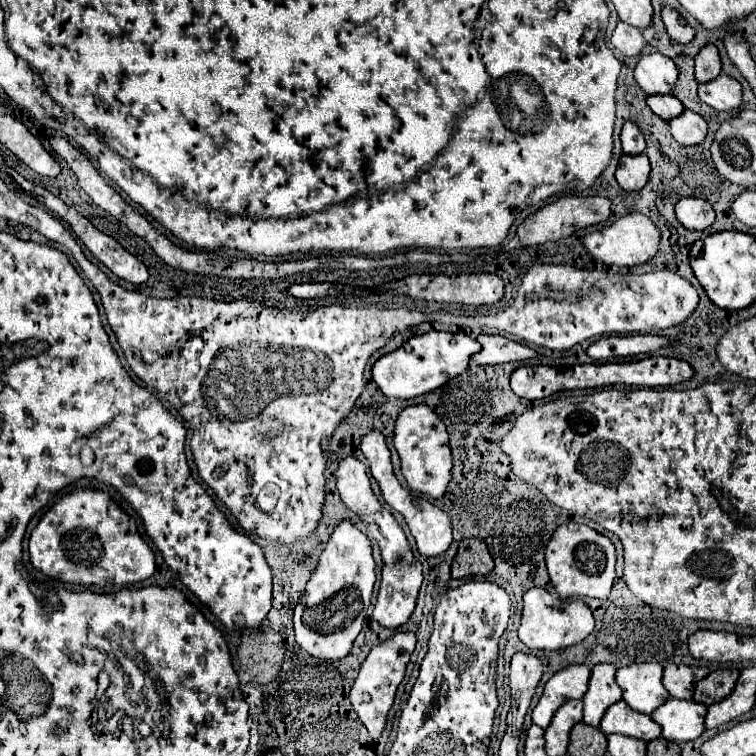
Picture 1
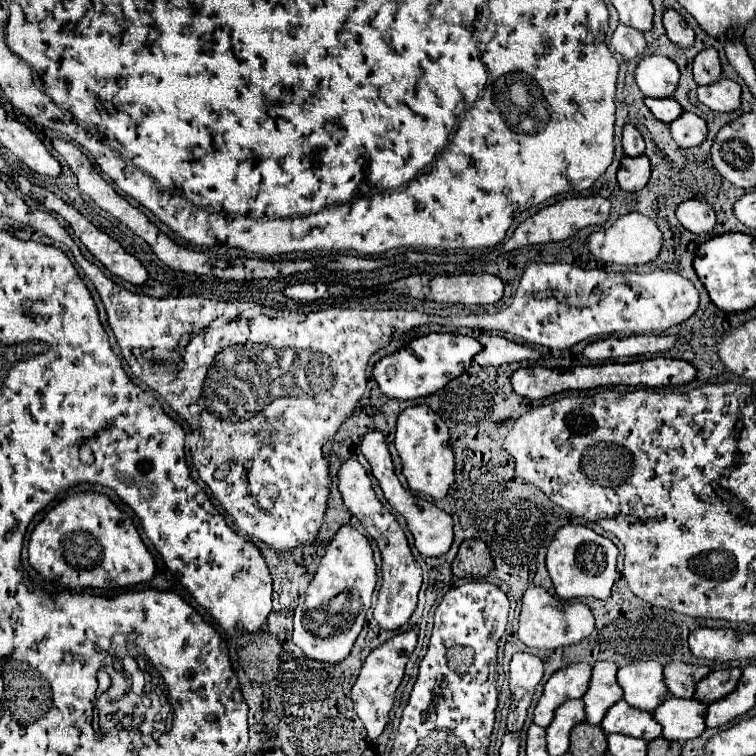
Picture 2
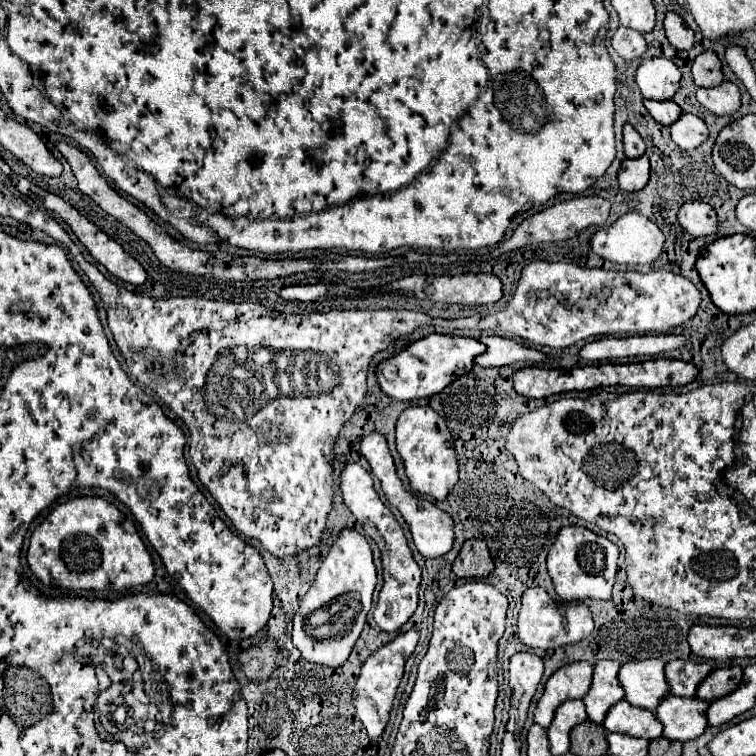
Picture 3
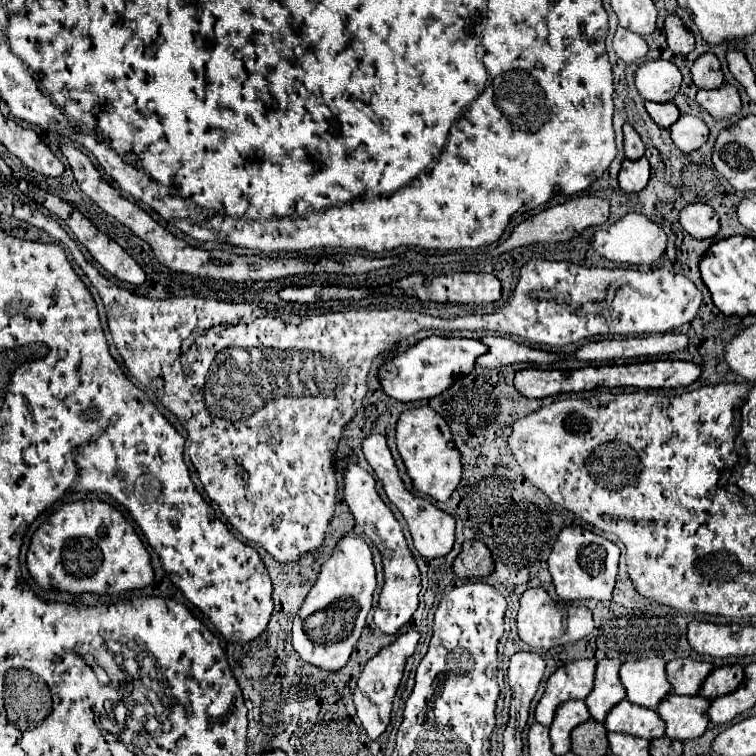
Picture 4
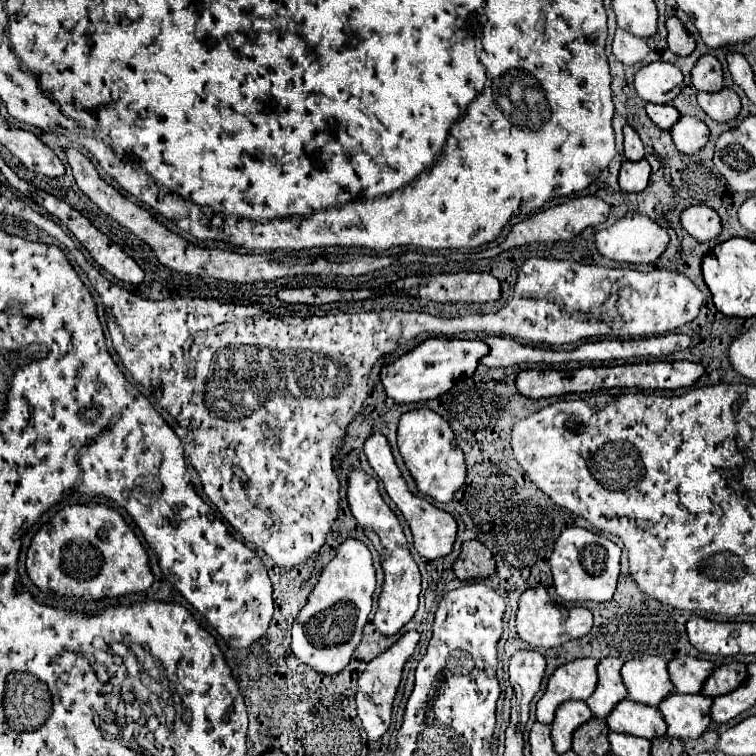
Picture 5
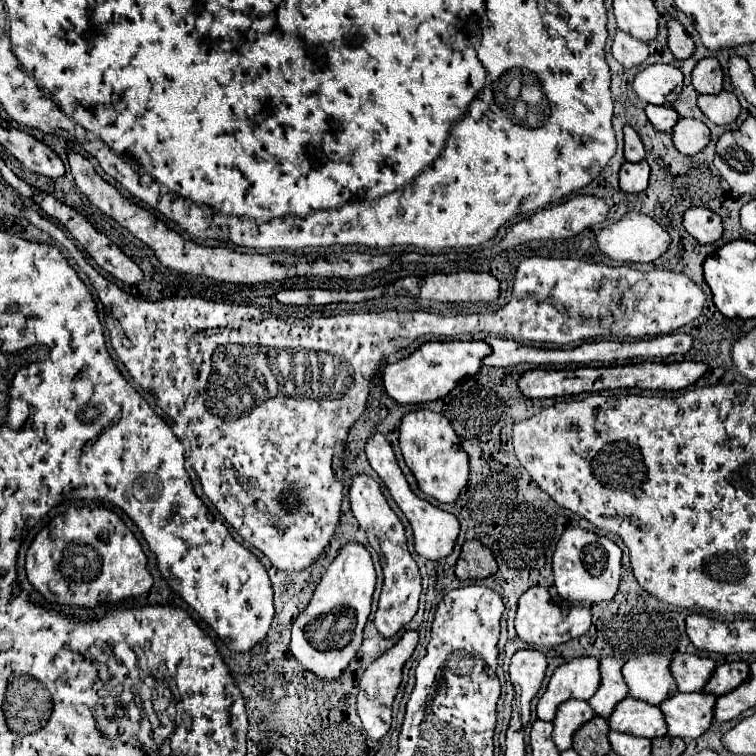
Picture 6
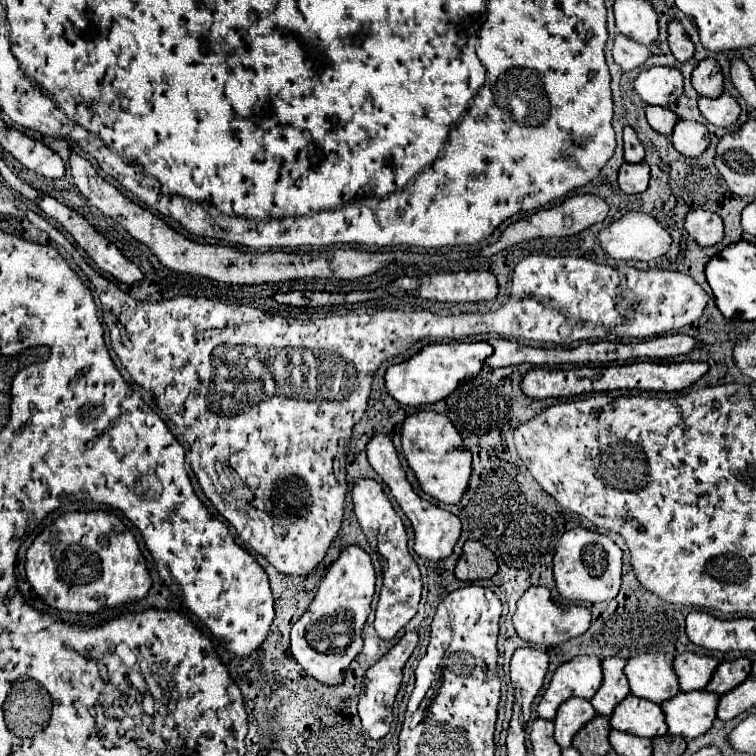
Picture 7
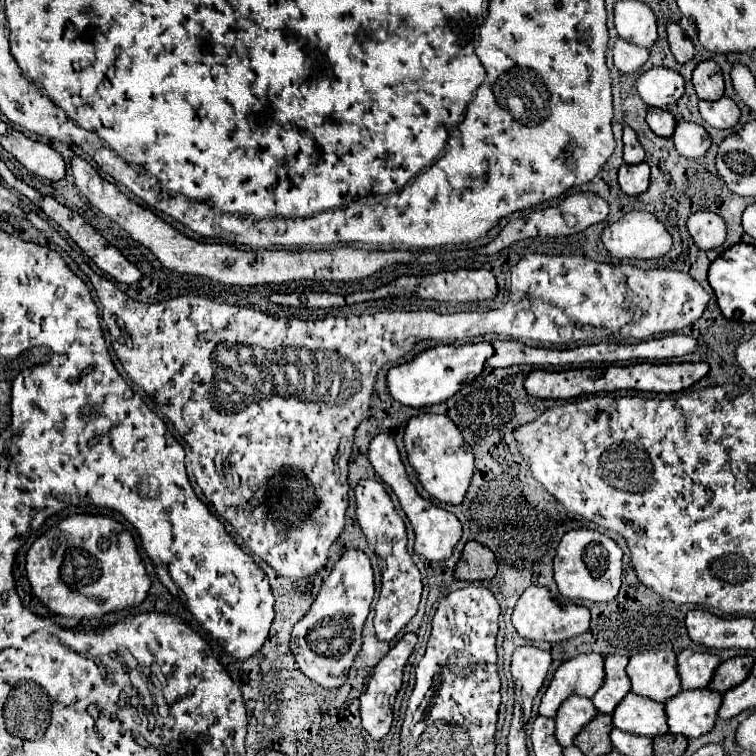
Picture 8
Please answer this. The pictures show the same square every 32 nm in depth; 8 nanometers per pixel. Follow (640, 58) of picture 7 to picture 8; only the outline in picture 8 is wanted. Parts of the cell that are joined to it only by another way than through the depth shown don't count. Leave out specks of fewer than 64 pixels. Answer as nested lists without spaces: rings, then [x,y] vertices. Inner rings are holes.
[[[618,38],[614,46],[614,64],[622,74],[630,74],[642,68],[642,64],[648,60],[648,50],[642,46],[634,46],[632,42]]]

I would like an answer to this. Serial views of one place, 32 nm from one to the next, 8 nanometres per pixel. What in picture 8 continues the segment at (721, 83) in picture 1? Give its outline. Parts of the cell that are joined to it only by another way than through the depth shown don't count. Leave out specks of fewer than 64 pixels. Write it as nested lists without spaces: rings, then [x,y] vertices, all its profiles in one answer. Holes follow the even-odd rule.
[[[722,96],[714,102],[700,100],[700,114],[714,128],[732,128],[740,118],[740,108],[732,98]]]

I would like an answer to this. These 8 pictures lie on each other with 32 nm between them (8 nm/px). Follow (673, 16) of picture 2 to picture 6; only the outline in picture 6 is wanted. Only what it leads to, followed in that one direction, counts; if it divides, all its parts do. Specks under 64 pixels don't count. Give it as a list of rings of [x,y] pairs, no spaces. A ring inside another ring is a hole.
[[[674,18],[668,20],[668,48],[680,60],[688,58],[694,52],[694,40],[684,30],[684,26]]]

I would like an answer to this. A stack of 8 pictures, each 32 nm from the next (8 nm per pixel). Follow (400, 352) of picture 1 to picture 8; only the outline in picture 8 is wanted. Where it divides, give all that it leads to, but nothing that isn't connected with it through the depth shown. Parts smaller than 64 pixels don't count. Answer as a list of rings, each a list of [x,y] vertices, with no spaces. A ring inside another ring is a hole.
[[[480,342],[480,344],[448,344],[448,346],[432,346],[424,352],[420,352],[414,360],[404,362],[400,366],[392,366],[386,374],[390,396],[412,408],[424,408],[438,402],[444,402],[450,398],[450,394],[456,394],[458,388],[462,388],[466,382],[472,382],[484,368],[484,362],[494,354],[492,344]]]

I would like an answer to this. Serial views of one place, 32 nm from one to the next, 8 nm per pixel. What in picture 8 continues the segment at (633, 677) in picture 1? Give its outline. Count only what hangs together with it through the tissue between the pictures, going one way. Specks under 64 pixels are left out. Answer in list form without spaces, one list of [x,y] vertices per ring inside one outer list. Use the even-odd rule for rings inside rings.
[[[642,652],[630,658],[626,674],[632,682],[632,692],[644,698],[666,702],[680,692],[674,652]]]

